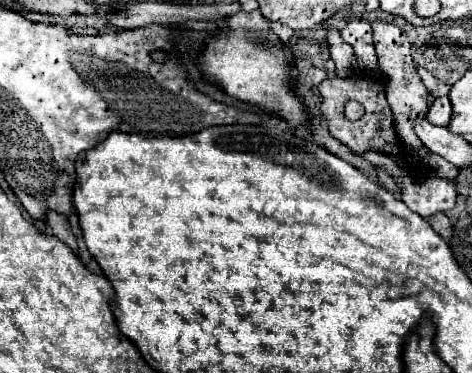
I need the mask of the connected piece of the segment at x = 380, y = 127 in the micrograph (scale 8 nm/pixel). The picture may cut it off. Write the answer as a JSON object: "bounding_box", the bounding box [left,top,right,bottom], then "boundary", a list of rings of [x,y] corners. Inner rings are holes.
{"bounding_box":[319,74,407,160],"boundary":[[[355,74],[357,78],[331,78],[331,80],[323,80],[319,84],[319,94],[321,94],[321,114],[325,116],[327,120],[327,126],[329,126],[329,132],[335,140],[339,140],[341,144],[349,146],[355,154],[363,156],[365,150],[373,148],[377,152],[383,152],[383,154],[391,154],[393,158],[401,158],[401,160],[407,160],[403,154],[401,154],[401,144],[399,140],[395,138],[395,126],[393,126],[393,116],[391,116],[391,110],[389,110],[389,104],[385,100],[385,92],[383,92],[383,76],[373,76],[373,74]],[[347,100],[357,100],[363,104],[365,108],[365,114],[361,120],[357,122],[351,122],[343,116],[343,106]]]}

